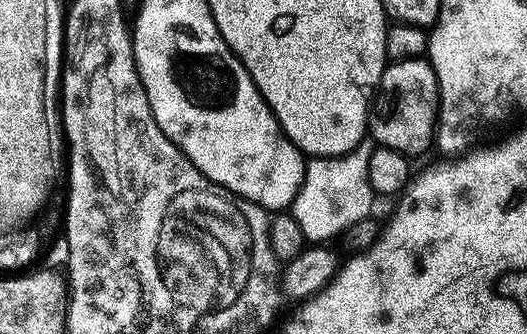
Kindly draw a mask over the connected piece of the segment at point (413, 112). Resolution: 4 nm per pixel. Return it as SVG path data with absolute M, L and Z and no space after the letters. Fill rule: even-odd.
M402 57L399 63L391 62L387 66L382 78L381 90L386 91L386 100L382 103L382 124L378 127L379 140L377 142L381 146L390 147L407 157L424 154L433 143L436 143L434 126L439 126L440 123L440 90L434 68L430 66L425 58Z

